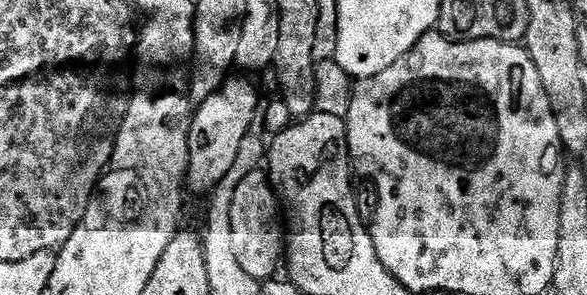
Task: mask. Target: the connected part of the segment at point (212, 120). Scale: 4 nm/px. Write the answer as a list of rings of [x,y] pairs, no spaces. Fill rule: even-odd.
[[[231,76],[222,83],[222,86],[208,100],[197,103],[190,119],[190,163],[186,169],[186,180],[189,189],[205,195],[213,192],[228,176],[232,164],[236,164],[236,155],[240,153],[240,140],[252,132],[250,126],[254,117],[259,117],[258,90],[249,82],[249,77]]]

